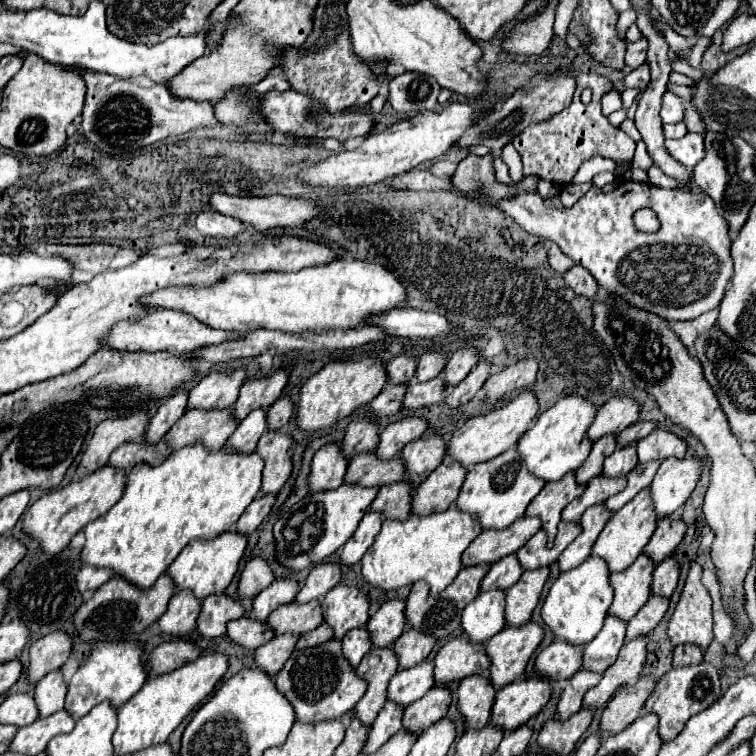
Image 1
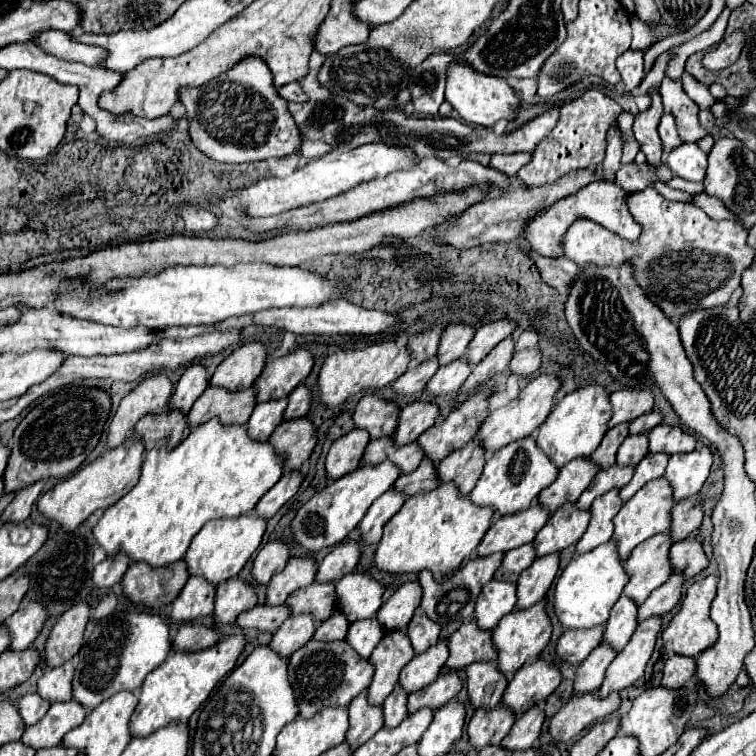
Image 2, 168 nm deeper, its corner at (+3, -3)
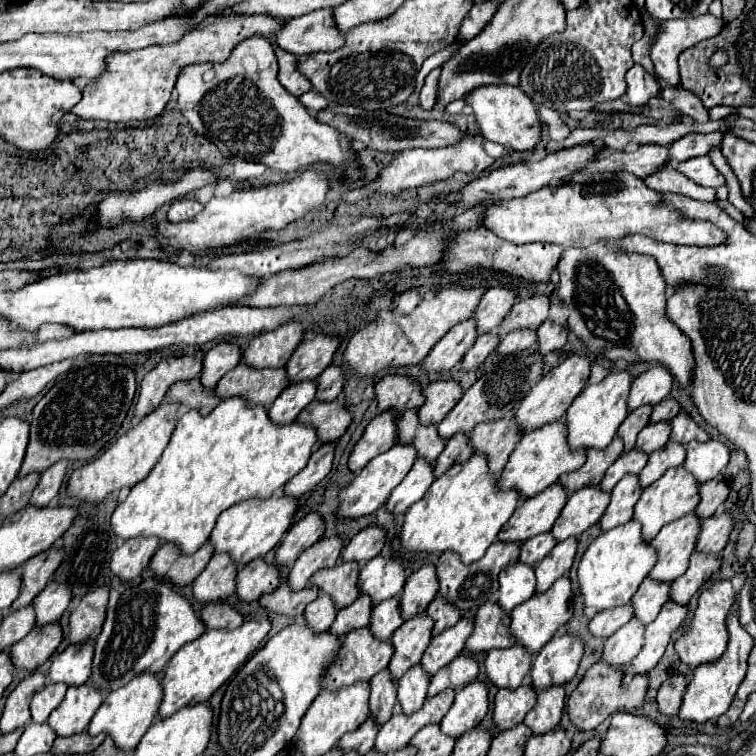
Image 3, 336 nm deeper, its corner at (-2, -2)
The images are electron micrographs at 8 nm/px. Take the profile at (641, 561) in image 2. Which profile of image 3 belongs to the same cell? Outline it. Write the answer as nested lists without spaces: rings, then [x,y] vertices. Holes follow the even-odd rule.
[[[690,512],[666,524],[658,532],[658,536],[652,540],[652,546],[658,550],[658,562],[652,568],[650,578],[662,578],[664,582],[672,582],[686,572],[690,554],[696,550],[700,526],[702,520],[694,512]]]

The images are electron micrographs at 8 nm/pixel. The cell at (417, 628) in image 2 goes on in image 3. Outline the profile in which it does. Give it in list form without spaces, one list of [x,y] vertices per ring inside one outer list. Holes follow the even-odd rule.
[[[436,596],[430,602],[430,606],[428,606],[426,612],[434,618],[434,634],[440,634],[442,630],[454,626],[462,618],[460,610],[456,606],[452,606],[446,598],[440,598],[440,596]]]

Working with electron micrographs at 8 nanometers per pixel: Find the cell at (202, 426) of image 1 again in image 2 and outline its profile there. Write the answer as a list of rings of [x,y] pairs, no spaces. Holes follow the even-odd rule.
[[[207,387],[203,395],[193,403],[191,411],[187,413],[189,425],[207,423],[209,419],[219,419],[223,425],[245,425],[251,411],[255,407],[255,391],[239,391],[229,393],[225,389]]]

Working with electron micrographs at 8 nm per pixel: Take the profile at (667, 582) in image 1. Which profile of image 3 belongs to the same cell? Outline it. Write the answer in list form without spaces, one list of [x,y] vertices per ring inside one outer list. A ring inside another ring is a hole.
[[[724,510],[714,514],[712,518],[704,520],[702,524],[702,534],[698,536],[698,552],[712,552],[712,554],[720,554],[728,542],[728,536],[734,528],[734,516]]]

